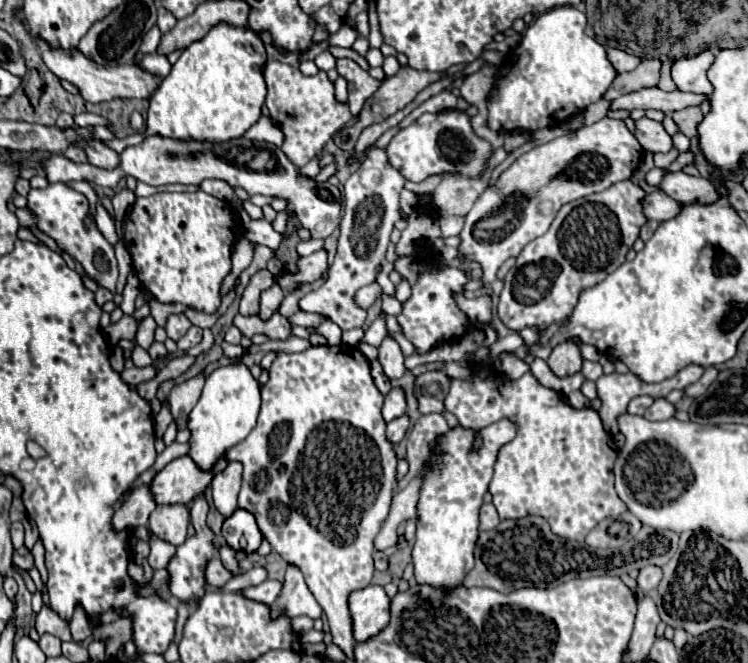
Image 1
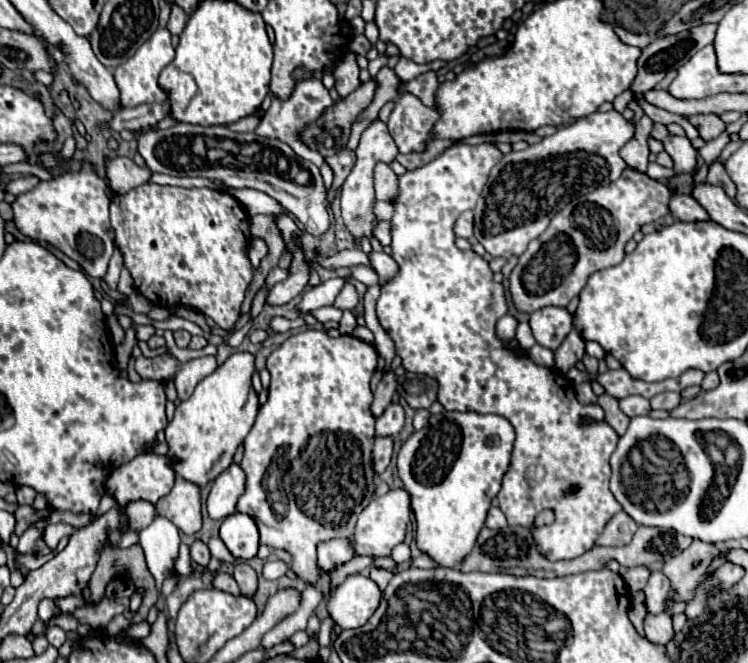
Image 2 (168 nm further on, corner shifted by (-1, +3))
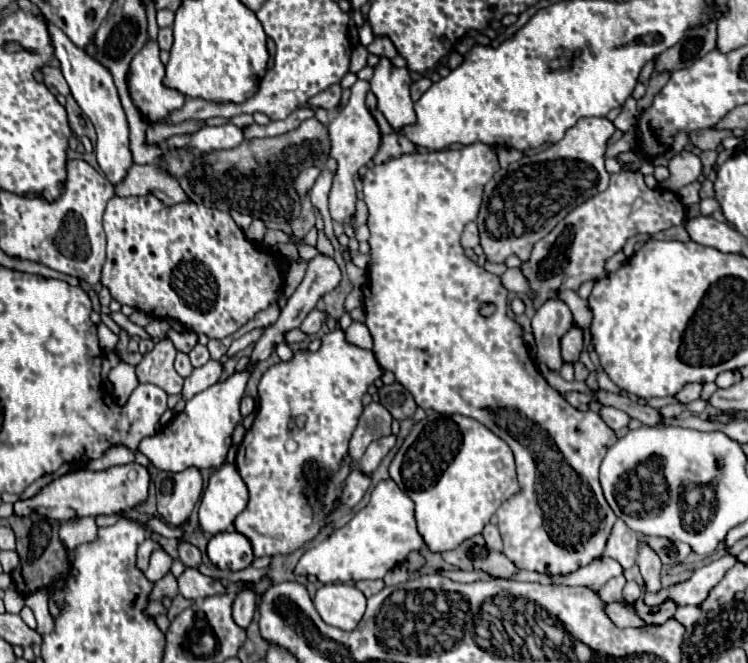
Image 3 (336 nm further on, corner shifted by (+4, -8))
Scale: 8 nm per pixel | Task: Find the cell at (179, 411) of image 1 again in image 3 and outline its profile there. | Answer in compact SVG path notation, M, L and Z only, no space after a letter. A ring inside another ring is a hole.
M209 360L207 364L195 368L191 372L191 376L185 378L185 384L183 384L183 400L191 400L197 392L209 388L211 384L215 384L221 376L221 364L217 360Z

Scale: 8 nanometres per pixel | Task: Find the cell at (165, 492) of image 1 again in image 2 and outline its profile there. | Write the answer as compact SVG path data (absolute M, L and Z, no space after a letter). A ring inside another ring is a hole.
M140 453L132 461L108 471L108 477L104 479L104 493L114 497L118 505L128 505L138 499L154 505L160 497L168 495L174 485L174 471L170 469L170 463L172 463L170 457L160 457L154 453Z

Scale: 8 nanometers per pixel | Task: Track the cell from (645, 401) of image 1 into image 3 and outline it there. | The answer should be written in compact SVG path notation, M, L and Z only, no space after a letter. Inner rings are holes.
M603 406L599 414L605 420L605 424L609 428L613 428L613 430L619 430L619 428L623 428L623 426L627 426L631 422L631 416L627 412L617 410L617 408L611 408L611 406Z

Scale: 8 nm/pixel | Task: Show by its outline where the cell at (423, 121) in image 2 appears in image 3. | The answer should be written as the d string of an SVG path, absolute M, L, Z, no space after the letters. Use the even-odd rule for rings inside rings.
M381 58L371 78L371 90L377 96L377 108L383 112L395 132L417 122L413 100L409 96L411 76L407 68L395 68L387 58Z

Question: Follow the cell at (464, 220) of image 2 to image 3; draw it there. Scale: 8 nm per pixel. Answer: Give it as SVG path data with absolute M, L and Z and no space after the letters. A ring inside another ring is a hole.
M469 222L461 234L461 246L463 248L475 248L479 244L479 232L477 232L477 224Z

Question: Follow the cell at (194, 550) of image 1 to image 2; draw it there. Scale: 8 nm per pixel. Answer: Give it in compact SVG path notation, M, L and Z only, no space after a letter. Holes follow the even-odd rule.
M234 353L230 355L224 365L220 365L212 375L204 377L198 387L194 389L192 397L182 401L176 407L174 419L166 427L166 443L168 443L168 457L174 459L172 469L176 475L204 487L212 479L216 479L224 469L230 467L236 447L244 441L248 431L254 425L254 419L258 415L258 395L252 389L252 377L254 373L254 355L252 353Z

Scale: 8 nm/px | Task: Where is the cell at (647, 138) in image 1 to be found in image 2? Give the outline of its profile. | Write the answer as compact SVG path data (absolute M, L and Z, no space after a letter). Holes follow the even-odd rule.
M660 123L654 125L652 137L664 143L666 153L668 153L668 155L672 157L672 161L674 161L674 167L672 167L672 169L674 169L676 175L694 173L694 171L696 171L696 157L698 157L698 151L692 147L692 143L690 143L688 137L670 135L670 133L666 131L666 127L660 125Z

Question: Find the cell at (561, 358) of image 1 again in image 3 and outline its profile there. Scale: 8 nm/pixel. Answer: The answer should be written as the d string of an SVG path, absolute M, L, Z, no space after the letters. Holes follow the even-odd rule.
M573 326L563 338L561 338L561 356L565 362L575 364L579 360L579 354L583 350L583 332L579 326Z

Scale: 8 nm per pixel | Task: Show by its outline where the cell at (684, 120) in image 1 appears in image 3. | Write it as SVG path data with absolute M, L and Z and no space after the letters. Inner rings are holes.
M715 128L697 130L697 132L689 134L693 146L697 146L699 150L717 150L721 140L727 136L731 136L731 130L715 130Z

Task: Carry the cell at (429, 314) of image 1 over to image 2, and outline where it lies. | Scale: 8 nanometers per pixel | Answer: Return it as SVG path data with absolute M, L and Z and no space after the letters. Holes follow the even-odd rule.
M462 143L452 145L434 161L398 175L398 193L392 199L394 215L390 219L390 257L396 261L398 271L380 287L376 313L378 323L392 337L404 369L438 381L438 401L444 405L444 409L496 413L512 423L516 431L512 465L504 475L498 505L506 515L508 525L530 529L540 553L544 553L544 557L550 561L560 561L580 557L592 549L596 545L596 537L600 537L604 531L604 525L612 519L612 515L622 511L622 505L608 489L608 459L616 449L618 435L606 421L580 425L578 421L584 415L604 417L602 407L578 403L572 383L562 373L556 369L552 373L548 367L538 367L530 357L516 353L520 349L516 339L504 343L496 335L496 321L508 311L504 287L502 283L494 281L494 273L478 253L460 251L454 243L454 223L458 215L476 207L484 183L500 159L502 153L494 143ZM544 509L552 509L556 521L552 525L534 527L534 517Z

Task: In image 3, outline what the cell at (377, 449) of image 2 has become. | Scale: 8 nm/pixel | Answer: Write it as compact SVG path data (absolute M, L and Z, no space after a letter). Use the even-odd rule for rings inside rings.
M357 464L357 468L351 472L351 476L347 478L347 484L343 488L343 504L341 506L353 508L365 496L369 486L371 486L371 474L361 472L361 468Z

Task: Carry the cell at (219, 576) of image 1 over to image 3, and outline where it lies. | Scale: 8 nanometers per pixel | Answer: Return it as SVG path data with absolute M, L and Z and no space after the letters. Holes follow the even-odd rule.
M183 542L179 544L179 560L185 564L185 568L197 568L201 564L201 552L197 546Z

